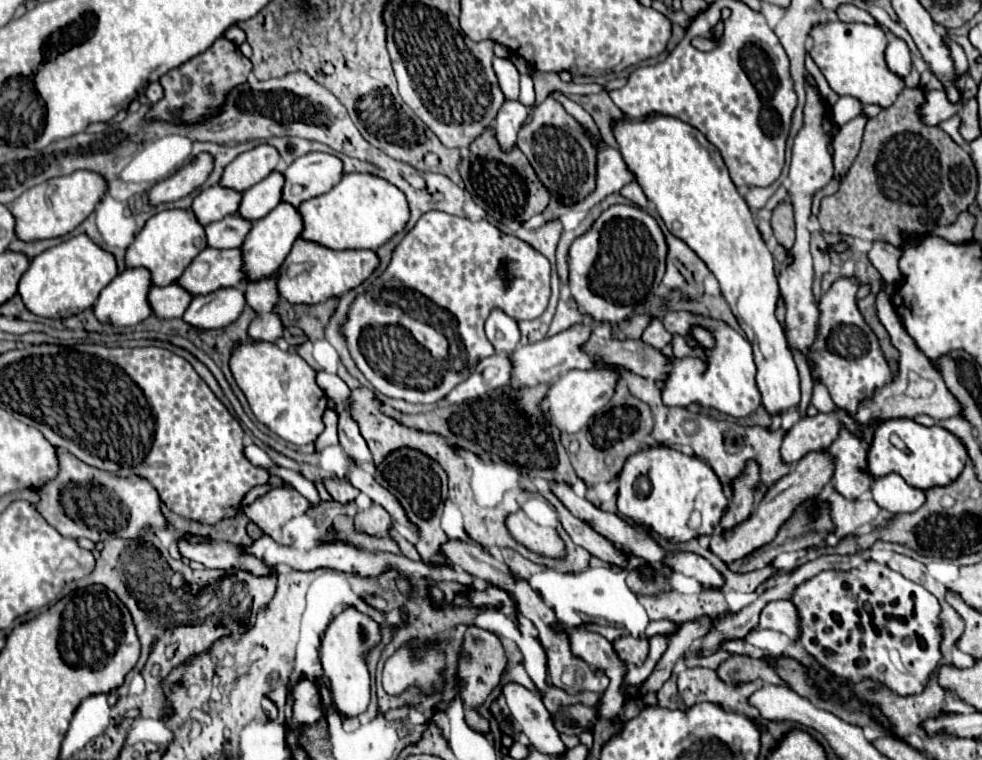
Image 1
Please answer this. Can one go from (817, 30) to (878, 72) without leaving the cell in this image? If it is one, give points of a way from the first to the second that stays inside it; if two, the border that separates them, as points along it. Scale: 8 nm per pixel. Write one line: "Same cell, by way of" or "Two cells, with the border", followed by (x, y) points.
Same cell, by way of (850, 52)

